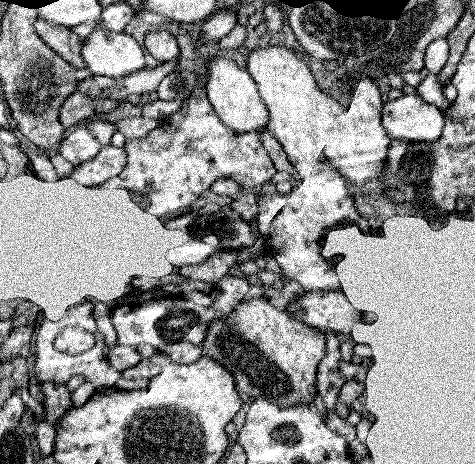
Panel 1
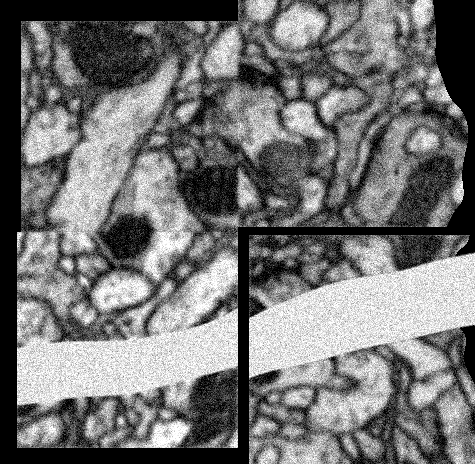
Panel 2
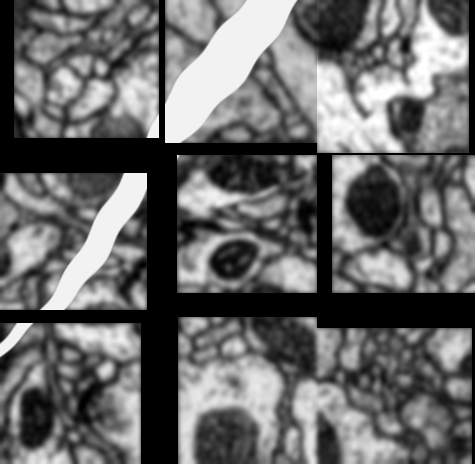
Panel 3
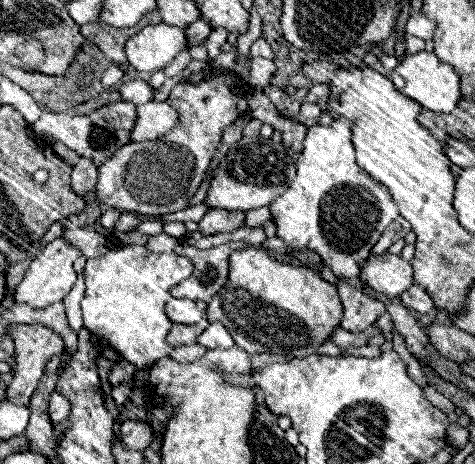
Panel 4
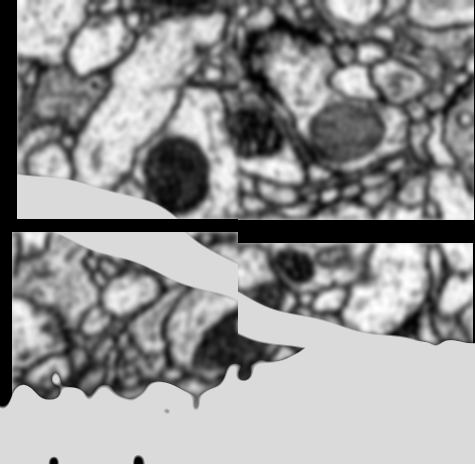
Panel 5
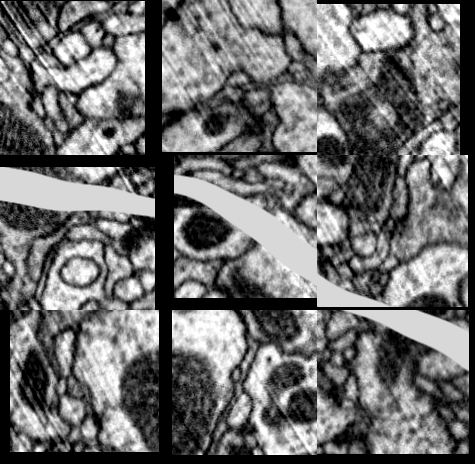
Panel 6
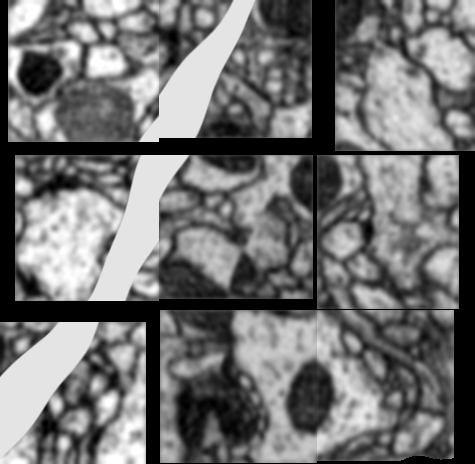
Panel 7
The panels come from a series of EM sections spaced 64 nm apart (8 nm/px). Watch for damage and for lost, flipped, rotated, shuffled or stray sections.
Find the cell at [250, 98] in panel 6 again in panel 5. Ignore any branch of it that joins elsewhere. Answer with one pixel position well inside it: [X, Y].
[234, 99]

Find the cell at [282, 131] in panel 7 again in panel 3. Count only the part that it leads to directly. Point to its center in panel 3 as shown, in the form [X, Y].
[356, 200]

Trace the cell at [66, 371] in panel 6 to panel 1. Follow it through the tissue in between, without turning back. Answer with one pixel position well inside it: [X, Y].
[46, 433]

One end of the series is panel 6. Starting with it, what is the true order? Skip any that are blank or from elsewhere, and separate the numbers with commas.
6, 1, 3, 2, 5, 4, 7

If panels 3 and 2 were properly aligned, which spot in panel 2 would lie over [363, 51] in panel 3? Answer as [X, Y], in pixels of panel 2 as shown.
[71, 86]

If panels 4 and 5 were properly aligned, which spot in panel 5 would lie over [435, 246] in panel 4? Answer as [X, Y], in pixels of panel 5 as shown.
[70, 271]

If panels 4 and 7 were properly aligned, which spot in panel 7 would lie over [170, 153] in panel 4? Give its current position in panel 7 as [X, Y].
[107, 96]

